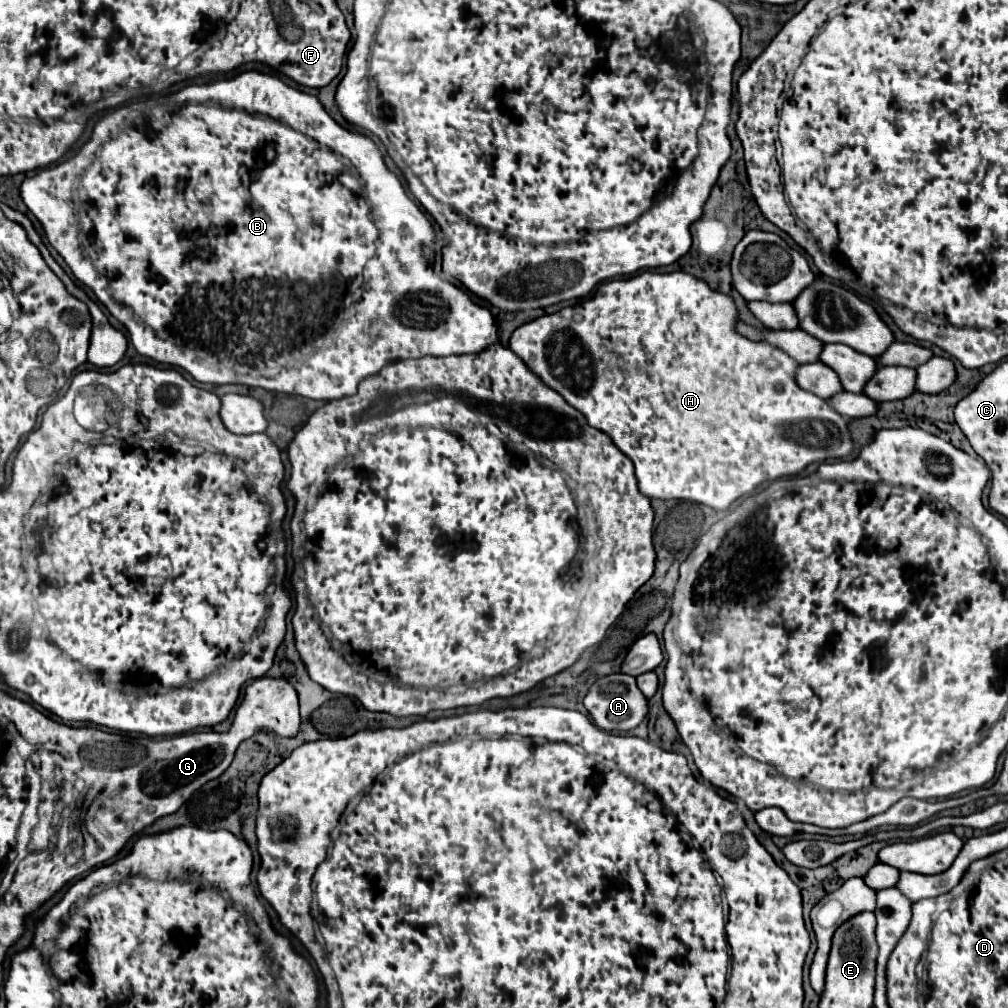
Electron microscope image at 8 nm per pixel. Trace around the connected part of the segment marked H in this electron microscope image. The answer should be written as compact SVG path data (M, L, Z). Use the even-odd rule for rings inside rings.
M644 271L644 273L640 273L636 277L630 277L630 279L616 279L616 281L608 281L608 283L598 285L596 293L590 299L576 305L576 307L566 307L566 309L560 309L558 313L544 315L544 317L538 317L538 319L530 321L530 323L520 325L510 337L510 349L546 385L550 385L554 391L558 391L572 407L582 411L592 427L608 433L612 443L626 457L632 459L634 473L636 473L638 487L640 487L642 495L646 495L650 499L682 499L682 501L702 503L702 505L708 505L712 509L724 511L736 499L740 499L742 495L752 493L756 487L760 487L766 481L774 481L774 479L784 477L784 475L796 475L798 471L802 471L806 465L810 465L814 461L842 459L842 457L850 455L850 451L852 451L852 441L850 441L850 435L848 435L846 419L842 415L838 415L836 411L832 411L824 399L816 397L810 391L802 393L802 389L796 385L796 381L794 381L794 373L796 373L796 367L798 367L796 361L790 359L784 351L780 351L780 349L776 349L768 343L754 343L754 341L748 341L746 337L738 335L734 331L736 321L738 321L736 319L736 305L734 305L732 297L724 295L724 293L718 293L718 291L712 291L708 287L708 283L688 275L684 271L662 273L662 275L652 273L652 271ZM740 443L744 443L746 449L750 449L754 453L738 453L740 451L738 447L742 447Z

